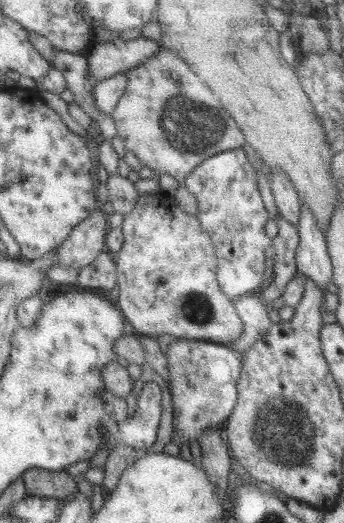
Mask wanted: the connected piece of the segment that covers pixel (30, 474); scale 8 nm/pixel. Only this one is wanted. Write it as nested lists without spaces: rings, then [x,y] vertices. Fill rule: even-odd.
[[[32,468],[23,473],[30,497],[56,498],[64,501],[69,495],[79,495],[78,483],[66,470],[54,472]]]

